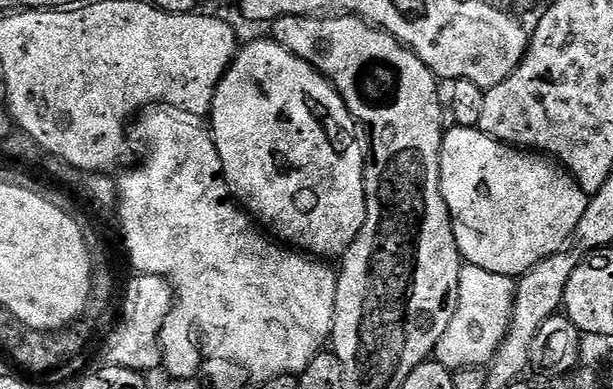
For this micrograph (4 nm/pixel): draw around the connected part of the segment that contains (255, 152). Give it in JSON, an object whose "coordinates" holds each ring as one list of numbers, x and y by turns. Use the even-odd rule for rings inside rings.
{"coordinates":[[271,37,256,39,253,43,246,44,245,47,243,44,237,50,231,67,224,74,224,80,221,81,214,93,214,101,212,102,212,110,210,112,211,119,210,134,213,141,216,142,216,148,220,154,224,179,228,183,228,188,232,191,236,202,248,212,249,216,263,224,277,240,283,241,301,252,313,257,323,257,328,261,332,261,335,255,336,258,343,257,350,249,352,242,358,237,368,212,366,209,366,193,364,192,366,147,362,142,361,136,360,139,356,136,358,124,352,118,350,112,348,112,348,107,344,104,344,98,338,94,335,85,325,75,317,73,309,63,302,61,302,57,290,53,290,49,286,49,281,43,277,43,275,39]]}

